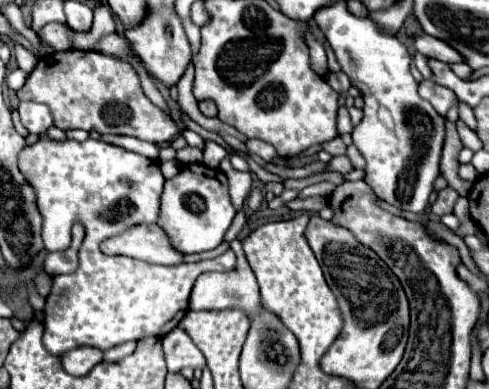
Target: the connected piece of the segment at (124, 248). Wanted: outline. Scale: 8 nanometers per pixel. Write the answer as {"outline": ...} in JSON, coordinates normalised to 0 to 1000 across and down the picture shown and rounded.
{"outline":[[[323,578],[270,584],[249,604],[213,620],[209,645],[221,656],[262,656],[327,681],[364,681],[376,671],[376,650],[352,635],[344,604]]]}

